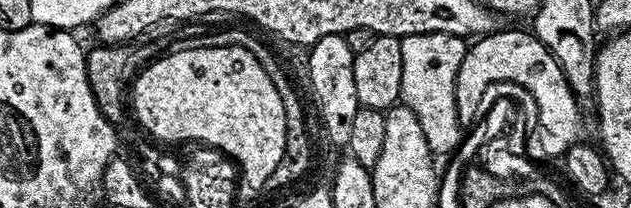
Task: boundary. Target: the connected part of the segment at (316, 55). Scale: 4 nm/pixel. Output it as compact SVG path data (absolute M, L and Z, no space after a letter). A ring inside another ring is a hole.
M324 35L309 47L308 52L308 78L320 106L320 118L326 134L334 145L346 148L356 110L361 107L353 77L354 54L344 36L340 35Z

